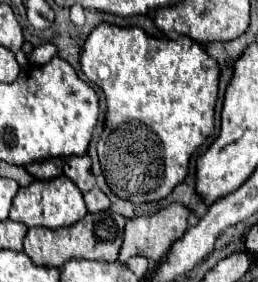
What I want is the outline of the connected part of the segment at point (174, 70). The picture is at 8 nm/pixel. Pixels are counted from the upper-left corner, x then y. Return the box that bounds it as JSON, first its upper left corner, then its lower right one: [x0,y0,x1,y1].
[81,24,219,204]

